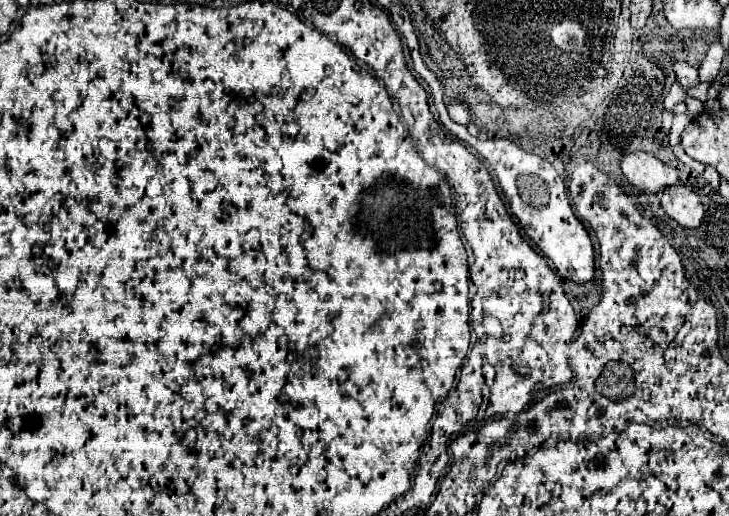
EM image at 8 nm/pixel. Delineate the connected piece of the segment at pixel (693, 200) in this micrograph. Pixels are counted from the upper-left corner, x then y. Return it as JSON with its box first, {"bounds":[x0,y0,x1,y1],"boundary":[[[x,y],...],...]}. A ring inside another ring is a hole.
{"bounds":[661,185,703,227],"boundary":[[[673,185],[661,193],[663,211],[681,227],[699,227],[703,221],[703,205],[699,195],[685,185]]]}

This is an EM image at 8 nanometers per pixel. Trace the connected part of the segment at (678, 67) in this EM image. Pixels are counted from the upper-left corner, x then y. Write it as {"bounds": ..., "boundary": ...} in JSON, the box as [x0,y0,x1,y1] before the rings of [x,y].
{"bounds":[673,61,699,89],"boundary":[[[675,61],[673,63],[673,71],[675,71],[675,77],[677,81],[687,89],[687,87],[695,87],[699,85],[699,79],[697,79],[697,69],[683,63],[683,61]]]}

